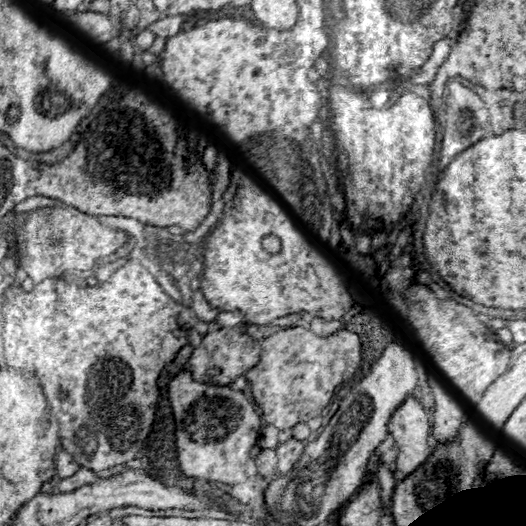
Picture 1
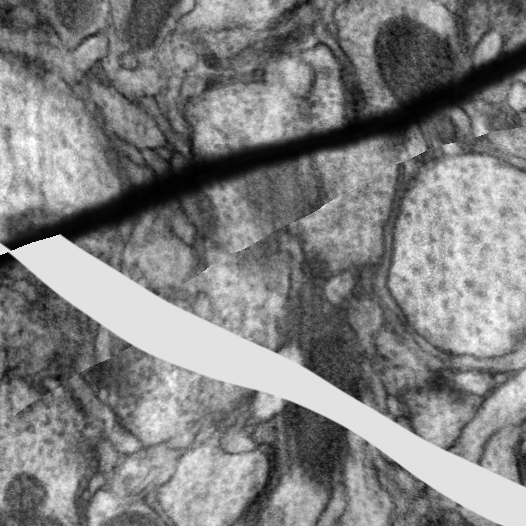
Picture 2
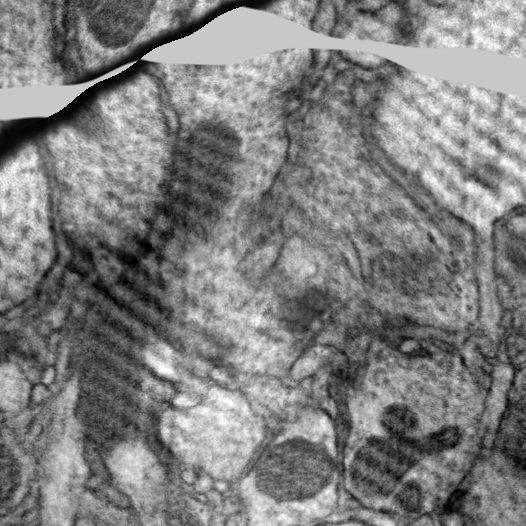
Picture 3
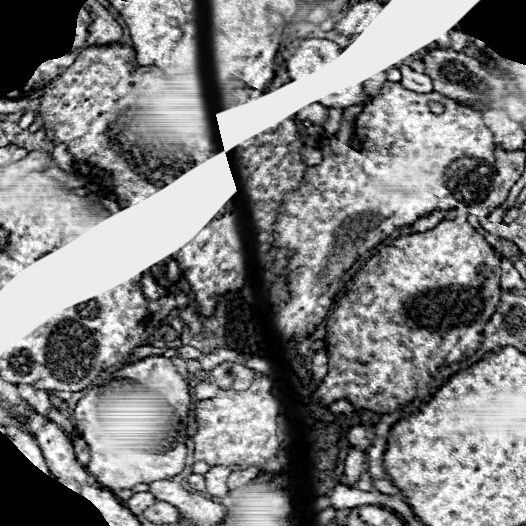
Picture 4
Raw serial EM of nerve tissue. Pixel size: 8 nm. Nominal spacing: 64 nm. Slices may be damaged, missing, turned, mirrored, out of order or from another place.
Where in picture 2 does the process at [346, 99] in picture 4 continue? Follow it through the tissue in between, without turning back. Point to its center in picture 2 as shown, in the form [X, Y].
[122, 116]

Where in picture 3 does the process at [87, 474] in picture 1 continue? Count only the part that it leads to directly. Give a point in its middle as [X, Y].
[386, 522]

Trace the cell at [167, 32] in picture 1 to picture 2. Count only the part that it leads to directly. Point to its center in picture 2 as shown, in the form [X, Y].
[193, 86]

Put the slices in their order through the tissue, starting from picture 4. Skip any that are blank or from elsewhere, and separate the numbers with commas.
4, 3, 2, 1

